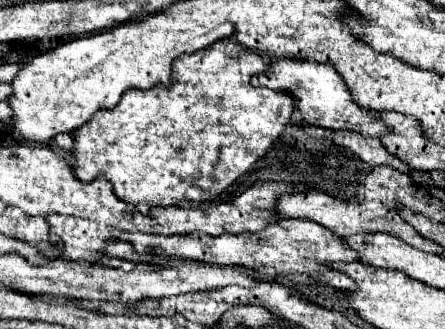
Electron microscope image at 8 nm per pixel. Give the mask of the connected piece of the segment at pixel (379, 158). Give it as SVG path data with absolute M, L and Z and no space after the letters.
M323 130L325 138L331 138L335 144L353 150L363 162L367 162L371 168L375 166L385 166L389 164L394 169L409 174L409 167L405 162L401 162L399 158L391 156L383 144L379 142L379 138L371 138L371 136L363 136L363 134L347 134L343 130Z

